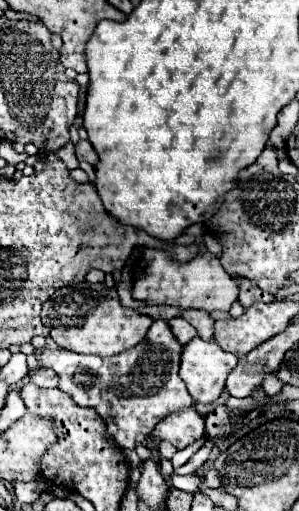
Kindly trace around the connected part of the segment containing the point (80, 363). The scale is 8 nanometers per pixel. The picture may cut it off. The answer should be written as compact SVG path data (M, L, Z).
M166 320L152 322L144 342L110 358L74 354L68 350L46 350L40 362L52 368L60 378L58 388L72 396L82 408L94 408L106 422L108 434L120 448L134 450L138 444L148 446L158 422L166 416L192 406L192 396L178 376L182 344L174 338Z

